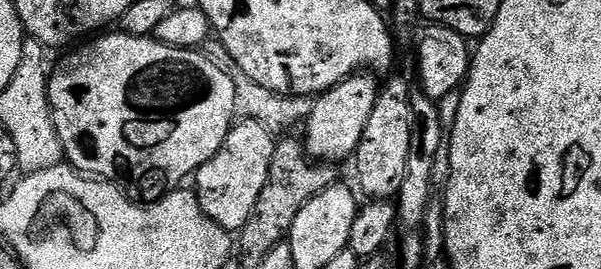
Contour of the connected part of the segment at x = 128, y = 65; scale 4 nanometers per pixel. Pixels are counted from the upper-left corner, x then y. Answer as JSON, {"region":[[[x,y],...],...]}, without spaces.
{"region":[[[124,31],[116,32],[106,32],[101,35],[106,35],[106,37],[98,36],[93,39],[98,39],[98,41],[90,40],[85,43],[90,43],[90,45],[82,44],[77,47],[82,47],[82,49],[74,48],[69,51],[74,51],[74,53],[66,52],[64,54],[66,57],[58,63],[57,70],[54,68],[49,75],[49,109],[53,113],[55,131],[61,140],[61,151],[64,160],[68,164],[90,178],[108,181],[116,185],[131,201],[156,203],[162,200],[163,197],[161,177],[165,181],[181,181],[184,177],[192,178],[197,169],[203,167],[203,163],[207,163],[207,159],[211,159],[211,155],[215,155],[215,151],[219,151],[219,147],[223,147],[223,139],[227,139],[230,129],[235,124],[235,118],[238,116],[235,83],[231,83],[231,79],[227,79],[227,75],[223,75],[223,71],[219,71],[216,60],[211,59],[211,61],[208,61],[203,55],[204,52],[191,49],[176,49],[170,45],[165,45],[152,36],[133,37]]]}

